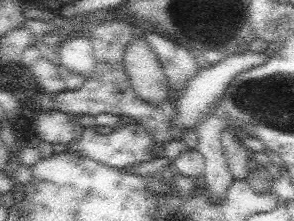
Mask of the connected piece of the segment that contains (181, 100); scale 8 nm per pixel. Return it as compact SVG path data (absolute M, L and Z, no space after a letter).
M241 50L241 52L233 52L233 54L227 54L225 60L217 62L215 66L209 64L209 68L199 68L199 72L195 76L191 76L187 82L185 82L185 88L183 88L183 96L177 98L177 118L171 120L173 122L173 138L175 140L181 140L181 130L179 128L189 128L193 130L197 126L197 122L203 118L203 114L209 112L209 106L219 102L223 98L223 92L227 88L227 84L233 80L233 76L249 70L249 68L255 68L255 66L261 66L265 64L269 58L267 54L261 54L257 50Z

